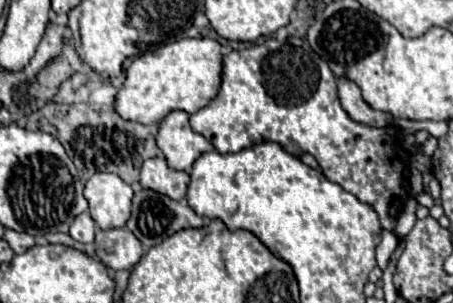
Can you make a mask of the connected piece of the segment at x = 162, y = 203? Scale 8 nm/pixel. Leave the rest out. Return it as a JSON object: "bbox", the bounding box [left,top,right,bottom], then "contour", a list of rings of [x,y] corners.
{"bbox":[127,182,205,248],"contour":[[[133,182],[131,186],[135,190],[135,198],[133,198],[133,214],[127,222],[127,228],[141,240],[141,244],[145,248],[161,244],[165,240],[165,236],[173,236],[179,230],[203,228],[205,226],[205,220],[201,216],[195,216],[195,212],[187,204],[171,200],[169,196],[157,194],[153,190],[145,190],[145,188],[139,186],[139,182]]]}

